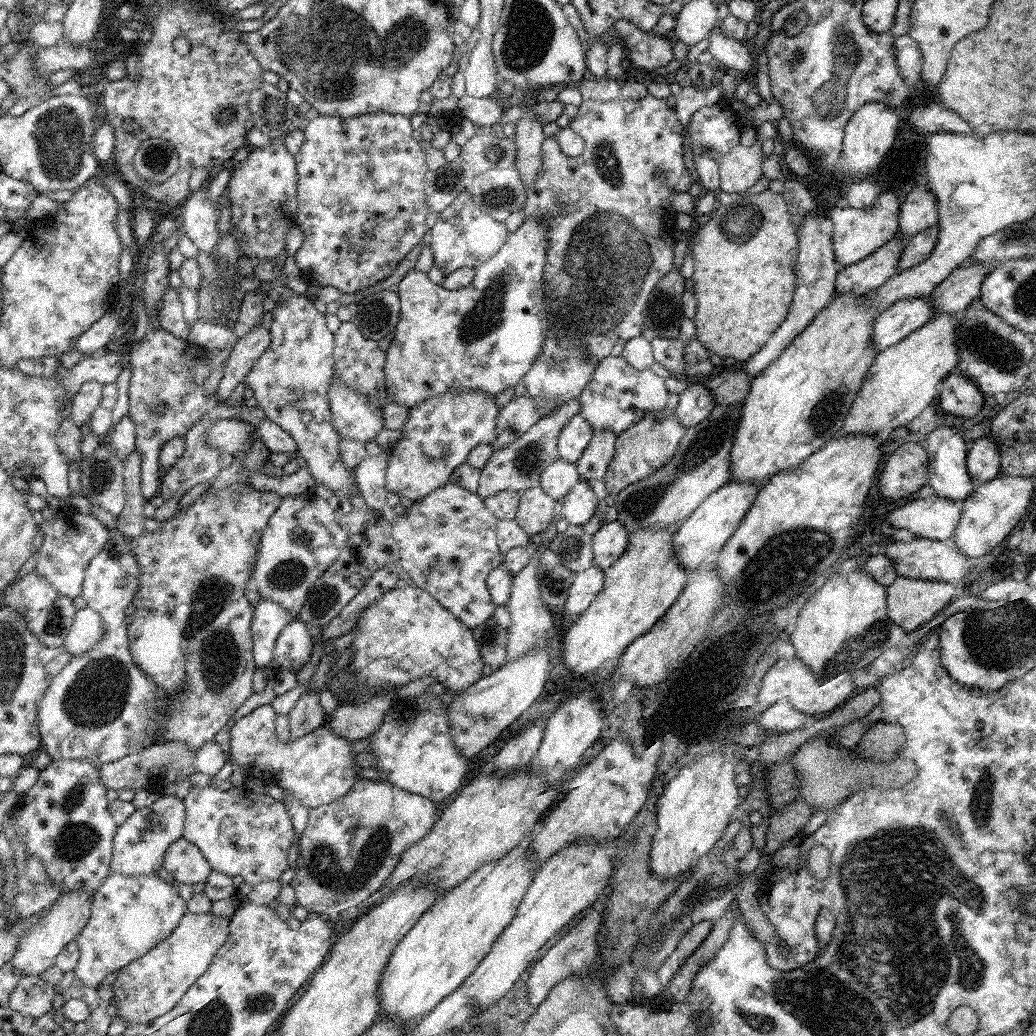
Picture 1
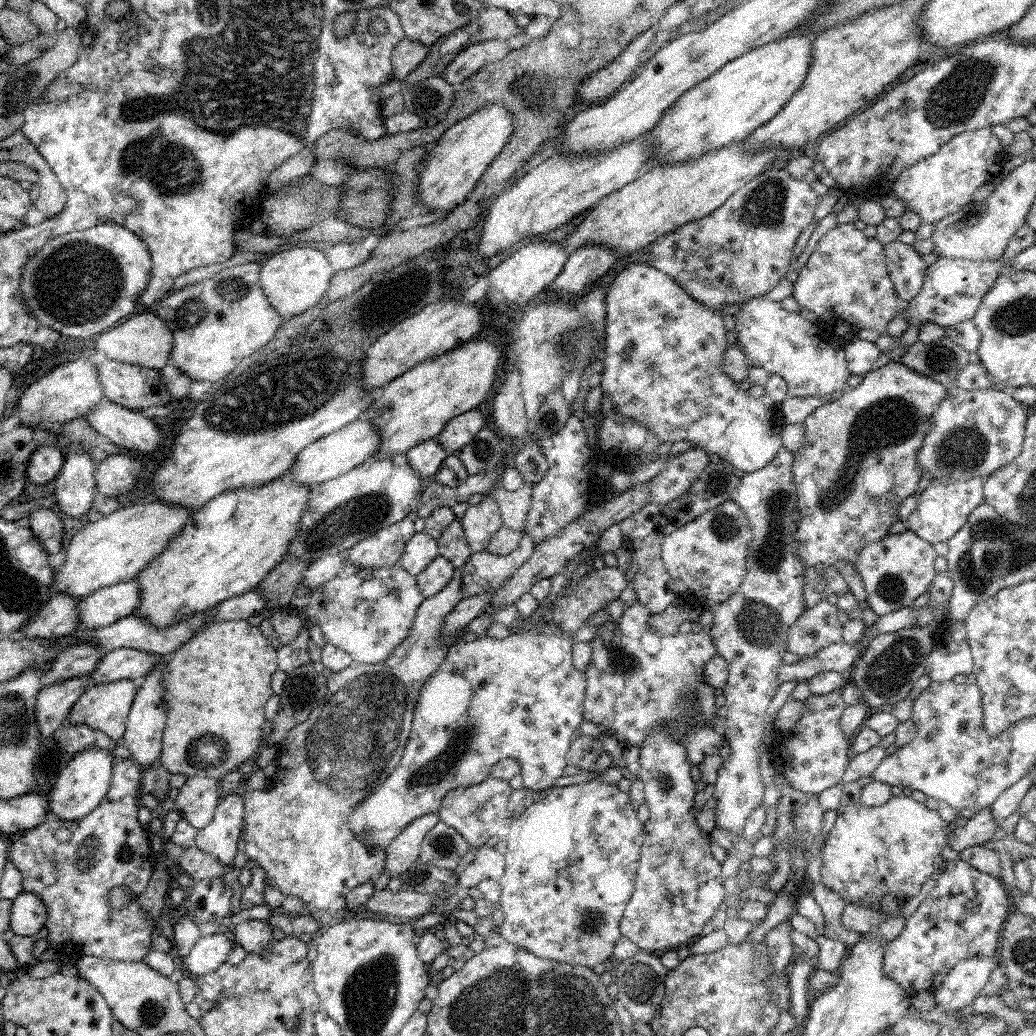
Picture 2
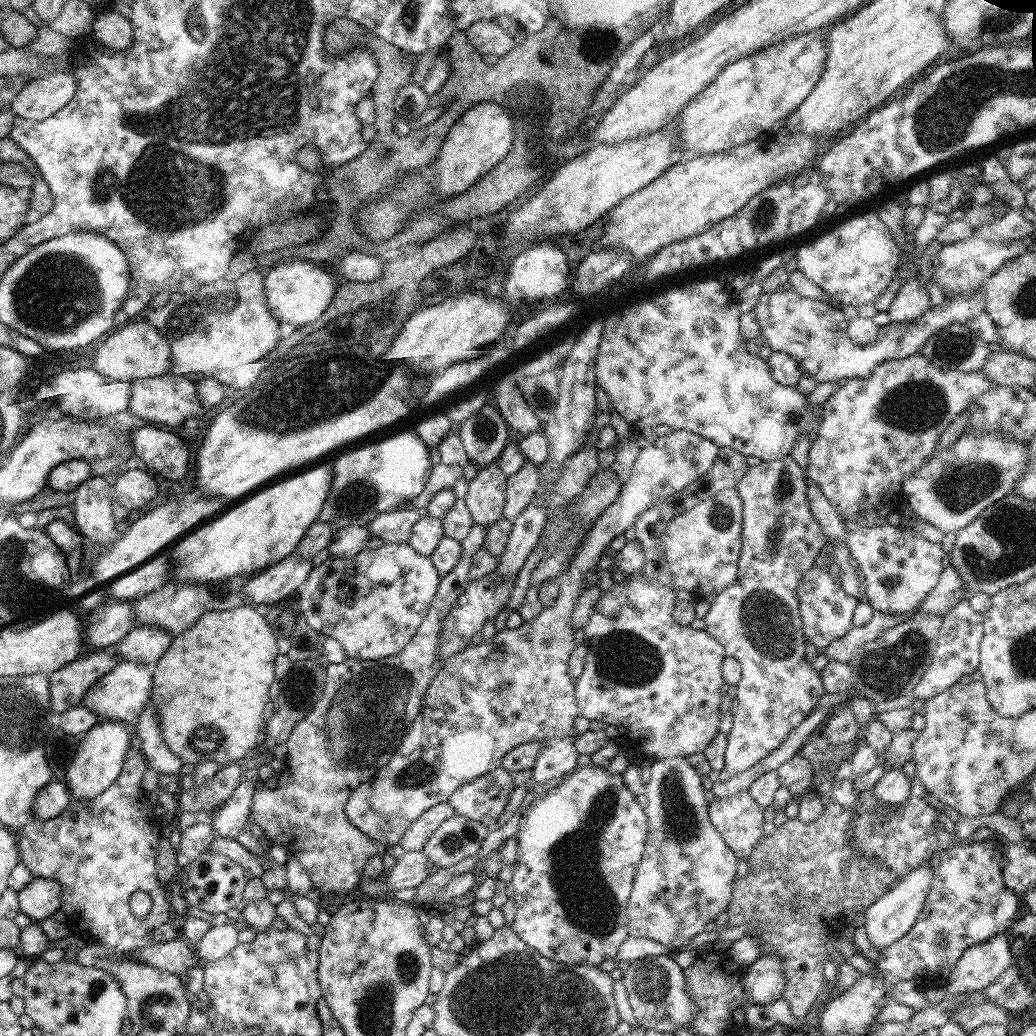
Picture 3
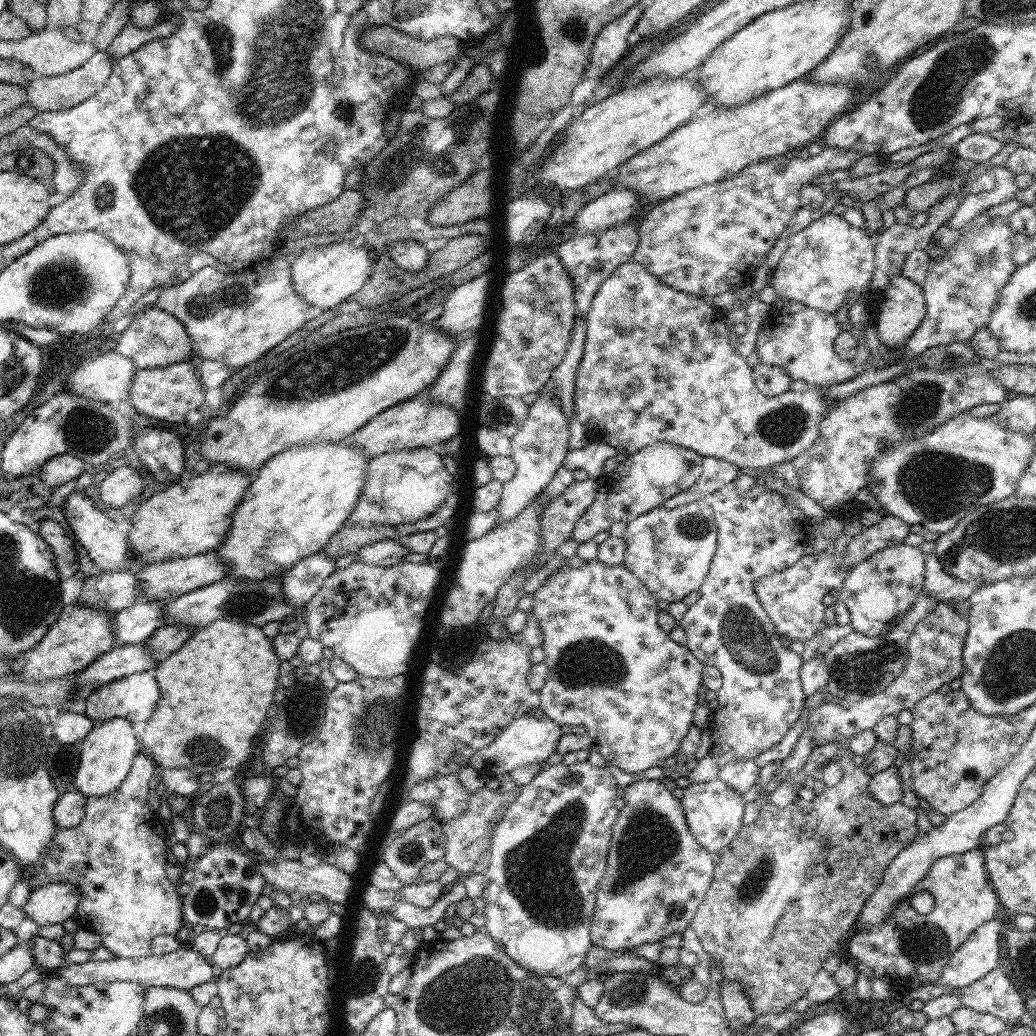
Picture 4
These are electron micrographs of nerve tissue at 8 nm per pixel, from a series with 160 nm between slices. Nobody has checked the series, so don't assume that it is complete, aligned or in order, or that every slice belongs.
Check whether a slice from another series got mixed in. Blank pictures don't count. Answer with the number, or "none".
none

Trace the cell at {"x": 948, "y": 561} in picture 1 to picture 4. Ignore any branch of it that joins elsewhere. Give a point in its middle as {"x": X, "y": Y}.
{"x": 167, "y": 395}

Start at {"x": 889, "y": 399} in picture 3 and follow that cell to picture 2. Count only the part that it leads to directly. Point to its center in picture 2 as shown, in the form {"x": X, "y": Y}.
{"x": 859, "y": 460}

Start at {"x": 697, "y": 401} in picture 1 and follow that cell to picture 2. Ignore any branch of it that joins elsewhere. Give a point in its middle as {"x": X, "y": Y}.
{"x": 319, "y": 573}

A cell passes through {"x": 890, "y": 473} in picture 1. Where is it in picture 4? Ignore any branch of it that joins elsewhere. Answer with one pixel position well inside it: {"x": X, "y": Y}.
{"x": 122, "y": 486}

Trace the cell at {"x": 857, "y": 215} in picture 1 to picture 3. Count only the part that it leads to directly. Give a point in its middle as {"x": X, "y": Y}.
{"x": 122, "y": 695}

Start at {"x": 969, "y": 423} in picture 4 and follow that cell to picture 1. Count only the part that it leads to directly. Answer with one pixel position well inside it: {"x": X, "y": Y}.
{"x": 86, "y": 631}

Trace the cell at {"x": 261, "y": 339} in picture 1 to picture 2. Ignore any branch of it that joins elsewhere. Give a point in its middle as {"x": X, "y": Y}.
{"x": 638, "y": 680}

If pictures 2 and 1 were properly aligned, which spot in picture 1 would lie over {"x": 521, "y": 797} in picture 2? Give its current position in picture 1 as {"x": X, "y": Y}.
{"x": 431, "y": 256}

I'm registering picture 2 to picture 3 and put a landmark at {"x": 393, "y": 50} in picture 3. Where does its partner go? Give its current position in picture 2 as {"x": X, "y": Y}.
{"x": 402, "y": 40}

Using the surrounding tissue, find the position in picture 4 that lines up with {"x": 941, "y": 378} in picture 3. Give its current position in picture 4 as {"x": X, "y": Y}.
{"x": 929, "y": 389}

